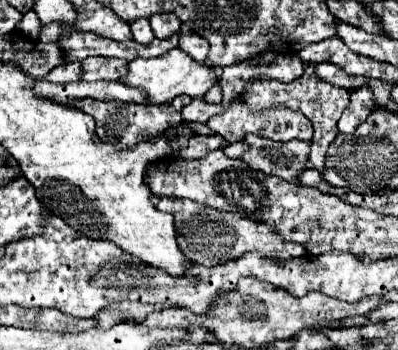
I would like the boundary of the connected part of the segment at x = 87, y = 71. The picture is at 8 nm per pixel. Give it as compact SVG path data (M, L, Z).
M86 58L80 66L84 80L118 80L128 70L128 62L120 58Z

